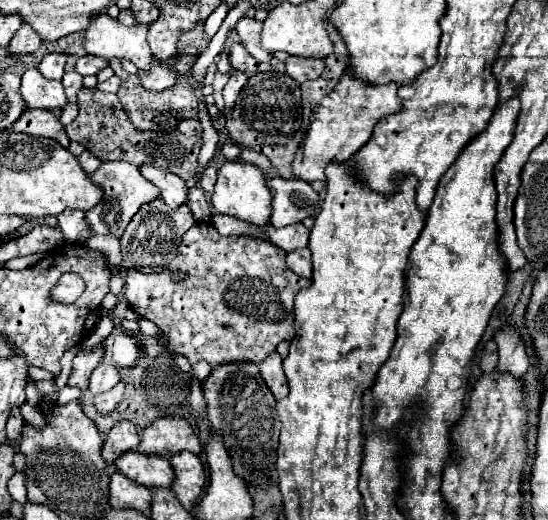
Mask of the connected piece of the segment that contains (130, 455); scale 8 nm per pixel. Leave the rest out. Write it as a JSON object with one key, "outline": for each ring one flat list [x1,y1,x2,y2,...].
{"outline":[[136,450,124,452,120,458,114,460,114,468,128,476,130,480,146,486,146,488,170,488,174,470,168,462,168,458,158,456,158,454,140,454]]}

